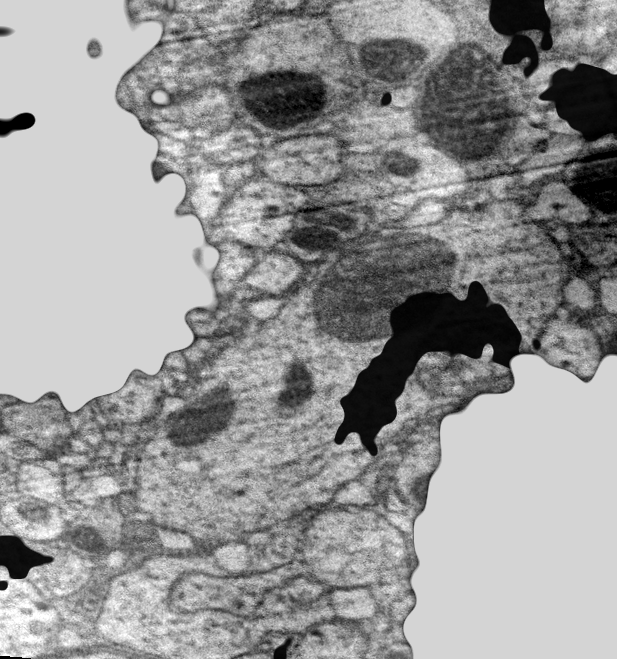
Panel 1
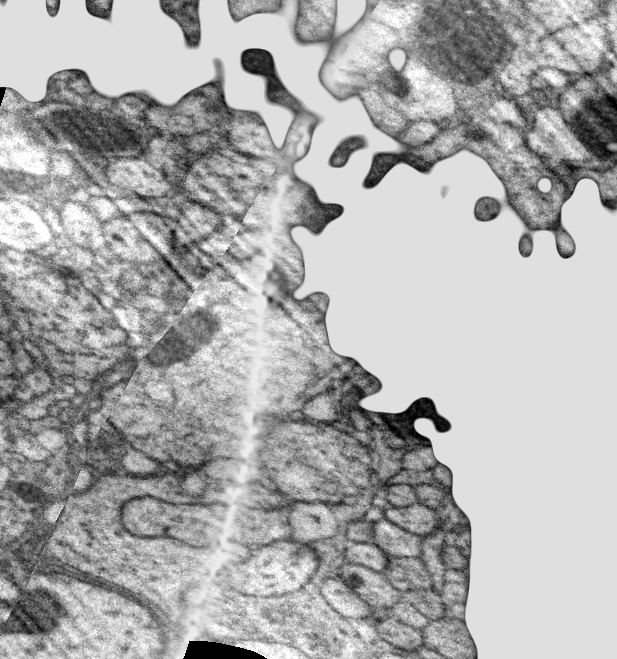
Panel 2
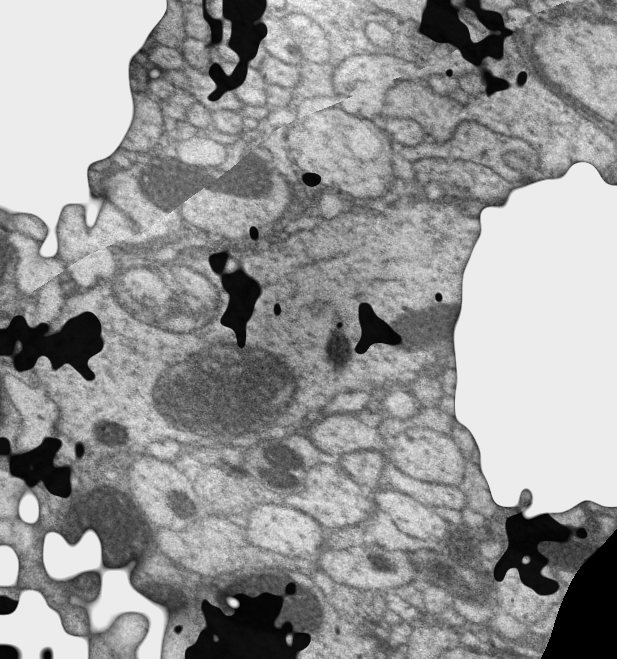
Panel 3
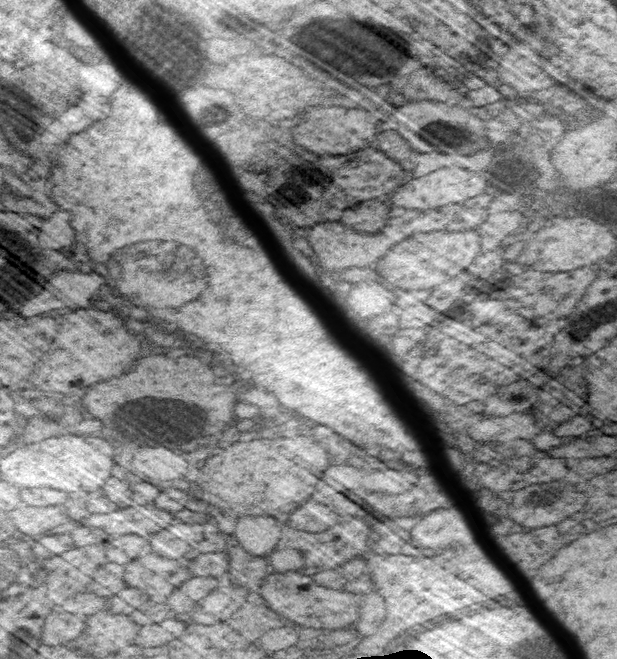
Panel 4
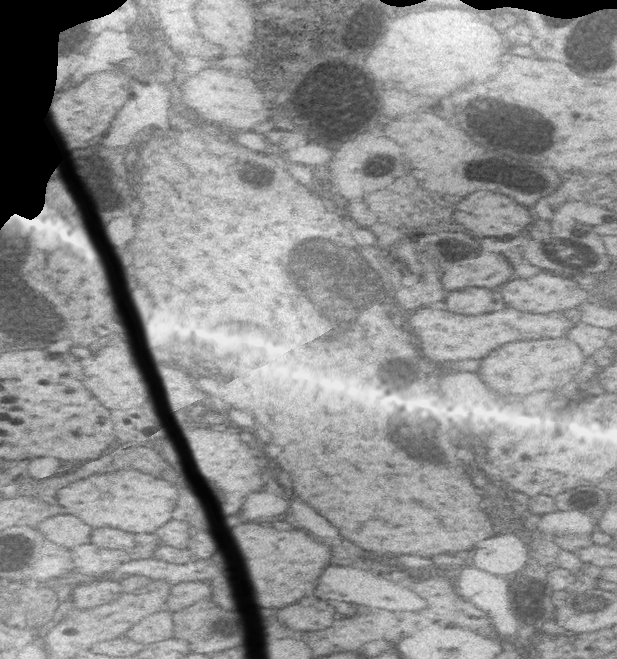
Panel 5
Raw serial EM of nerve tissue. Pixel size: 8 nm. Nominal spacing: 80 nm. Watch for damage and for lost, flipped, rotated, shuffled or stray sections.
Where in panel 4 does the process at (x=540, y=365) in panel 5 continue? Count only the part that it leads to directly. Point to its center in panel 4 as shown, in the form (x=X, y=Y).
(x=424, y=263)

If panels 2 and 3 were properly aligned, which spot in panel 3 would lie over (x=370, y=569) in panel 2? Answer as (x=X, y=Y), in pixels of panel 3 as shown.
(x=276, y=57)

